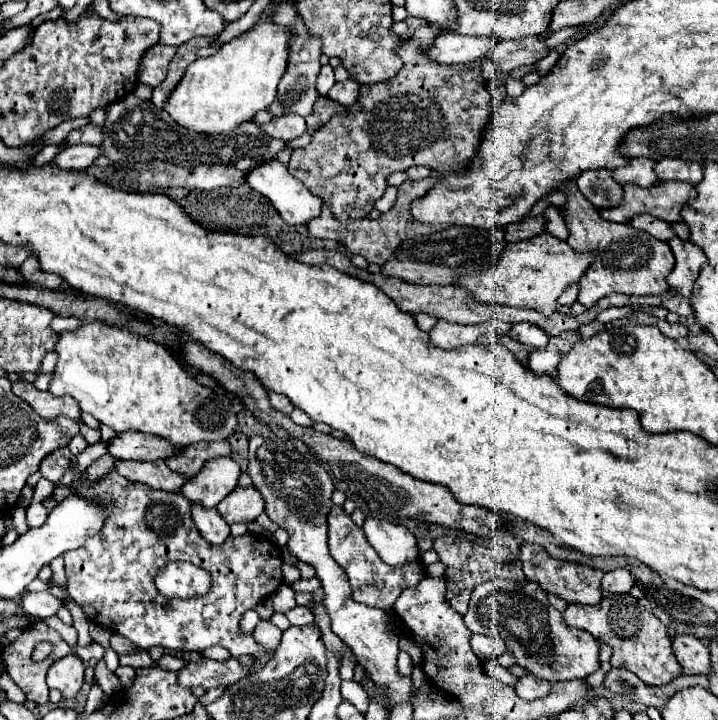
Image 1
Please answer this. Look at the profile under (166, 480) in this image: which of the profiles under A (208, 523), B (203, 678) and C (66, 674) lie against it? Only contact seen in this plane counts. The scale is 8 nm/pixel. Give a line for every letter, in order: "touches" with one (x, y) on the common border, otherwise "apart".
A: apart
B: touches (142, 483)
C: apart

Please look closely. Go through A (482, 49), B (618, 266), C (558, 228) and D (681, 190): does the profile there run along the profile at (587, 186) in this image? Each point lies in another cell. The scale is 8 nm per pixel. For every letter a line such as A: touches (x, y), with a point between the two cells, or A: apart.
A: apart
B: touches (584, 196)
C: apart
D: touches (619, 203)

